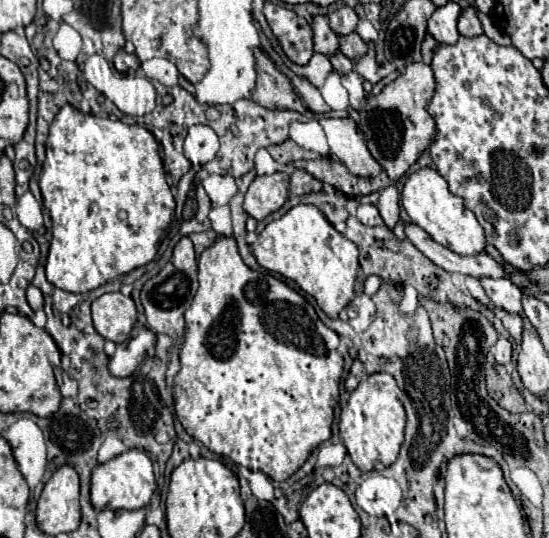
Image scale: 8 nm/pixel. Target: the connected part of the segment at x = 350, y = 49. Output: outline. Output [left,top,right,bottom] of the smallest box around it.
[340,32,366,60]

